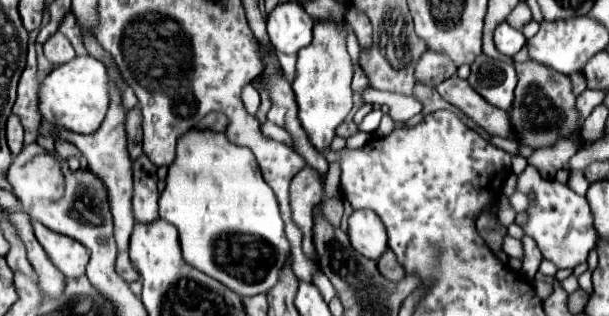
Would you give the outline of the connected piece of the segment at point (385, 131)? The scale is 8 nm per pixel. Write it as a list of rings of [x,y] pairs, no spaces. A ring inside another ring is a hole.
[[[383,105],[382,111],[383,111],[383,117],[381,120],[381,125],[375,132],[378,136],[381,136],[381,137],[388,136],[395,129],[394,127],[395,123],[389,116],[389,107],[386,105]]]

